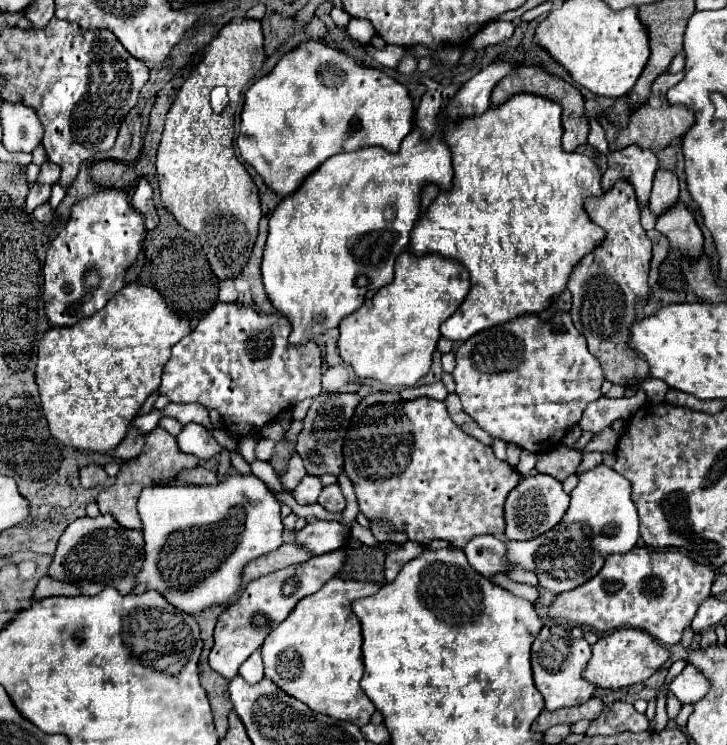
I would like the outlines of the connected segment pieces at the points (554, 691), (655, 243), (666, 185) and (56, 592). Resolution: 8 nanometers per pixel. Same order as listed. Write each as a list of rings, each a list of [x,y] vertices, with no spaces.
[[[546,624],[532,644],[532,672],[534,672],[534,684],[538,692],[544,696],[546,710],[558,710],[564,706],[576,706],[586,702],[596,686],[588,684],[582,678],[582,670],[586,668],[590,660],[590,644],[586,640],[576,640],[570,634],[570,626],[558,626],[558,624]]]
[[[650,230],[648,238],[652,242],[652,262],[650,262],[650,286],[656,284],[658,280],[658,266],[662,264],[662,260],[668,256],[668,240],[664,236],[660,236],[660,232]]]
[[[658,170],[654,176],[648,208],[654,216],[664,214],[678,204],[678,178],[672,170]]]
[[[44,576],[36,584],[32,598],[34,600],[42,600],[42,598],[50,598],[50,596],[78,596],[78,592],[80,590],[76,590],[70,584],[64,584],[64,582],[58,582],[58,580],[52,580],[52,578]]]

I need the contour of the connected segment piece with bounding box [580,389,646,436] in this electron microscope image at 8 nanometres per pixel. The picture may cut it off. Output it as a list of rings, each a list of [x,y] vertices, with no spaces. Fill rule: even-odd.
[[[639,389],[632,398],[610,400],[610,398],[602,396],[598,402],[588,404],[588,408],[584,410],[584,416],[580,420],[580,428],[584,432],[592,432],[596,436],[604,428],[608,428],[614,420],[618,420],[622,416],[634,416],[645,403],[646,394],[642,389]]]

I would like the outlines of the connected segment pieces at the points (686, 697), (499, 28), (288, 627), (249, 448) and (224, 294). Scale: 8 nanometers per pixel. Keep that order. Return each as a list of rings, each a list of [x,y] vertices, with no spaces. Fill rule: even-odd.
[[[686,664],[686,668],[674,678],[674,682],[668,686],[668,690],[682,702],[692,704],[696,700],[702,700],[710,690],[710,680],[696,670],[692,664]]]
[[[490,22],[486,24],[472,40],[470,40],[470,46],[472,48],[484,48],[484,46],[494,46],[494,44],[500,44],[502,40],[510,38],[514,32],[514,24],[512,22]]]
[[[330,578],[316,594],[302,598],[296,608],[290,612],[290,616],[272,630],[264,644],[262,644],[262,660],[264,660],[264,676],[270,676],[278,688],[294,696],[296,700],[304,702],[308,708],[320,714],[328,714],[338,720],[356,722],[358,726],[364,726],[370,722],[372,712],[376,710],[370,698],[360,688],[360,678],[364,672],[362,664],[362,628],[360,620],[352,612],[352,602],[356,598],[372,596],[382,588],[382,584],[376,582],[358,582],[358,580],[340,580]]]
[[[252,436],[242,440],[242,444],[240,444],[240,452],[242,452],[242,456],[246,458],[246,462],[254,462],[254,460],[256,460],[256,454],[254,454],[254,446],[256,446],[256,440],[254,440]]]
[[[232,278],[220,280],[220,294],[218,294],[218,298],[220,298],[220,302],[236,302],[238,292],[234,288],[234,280]]]

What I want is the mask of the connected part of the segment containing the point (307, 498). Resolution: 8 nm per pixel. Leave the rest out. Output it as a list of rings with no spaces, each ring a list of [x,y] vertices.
[[[304,476],[304,480],[296,486],[292,496],[298,504],[314,504],[318,500],[320,490],[322,490],[322,484],[316,476]]]

